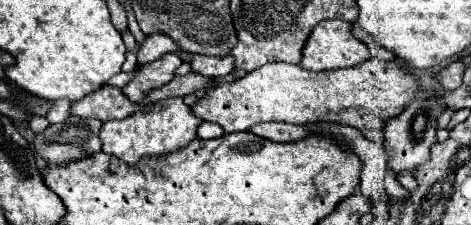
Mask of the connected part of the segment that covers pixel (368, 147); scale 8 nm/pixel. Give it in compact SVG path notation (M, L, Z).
M320 122L318 126L326 132L332 132L332 134L338 134L338 136L346 138L354 146L354 150L356 150L356 154L363 164L360 176L360 192L372 202L382 200L382 202L390 204L388 194L384 190L386 173L384 150L380 150L374 142L370 142L366 136L362 136L362 132L356 130L356 128L350 128L350 126L346 128L346 126L340 126L340 124L330 124L330 122Z

